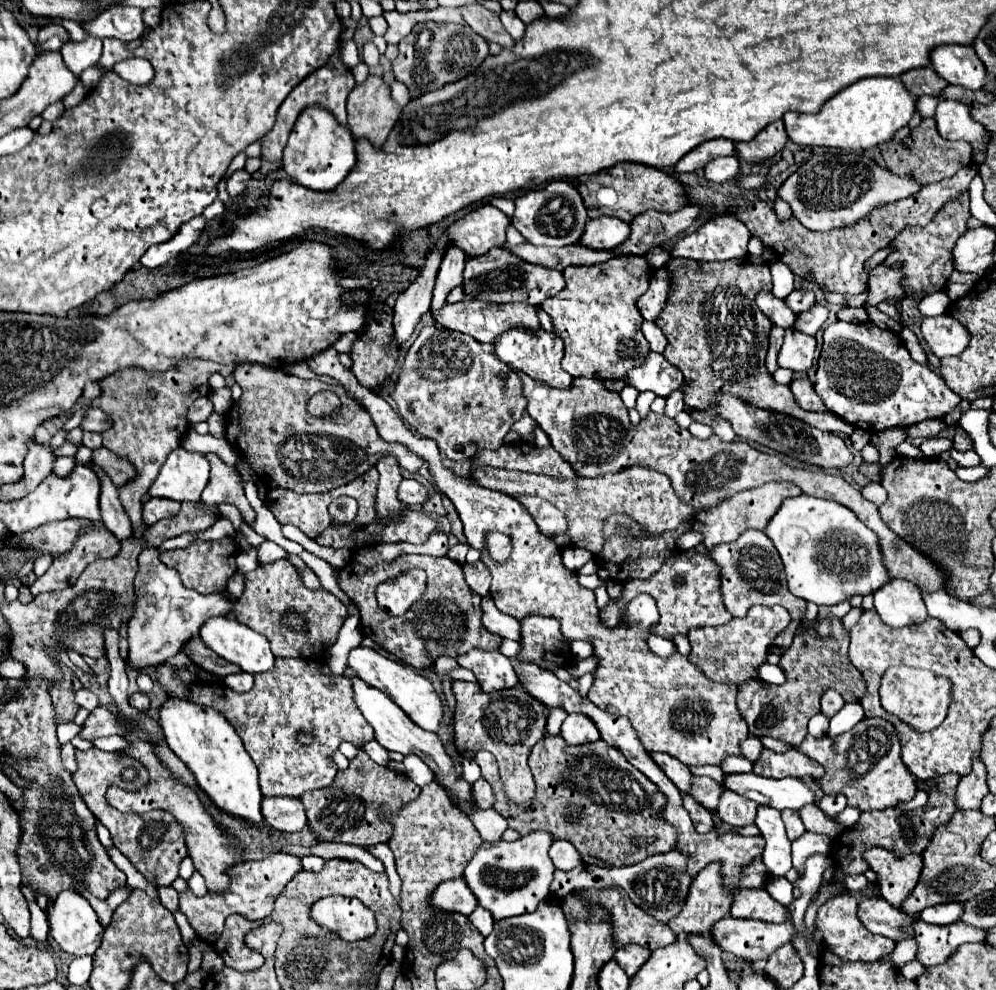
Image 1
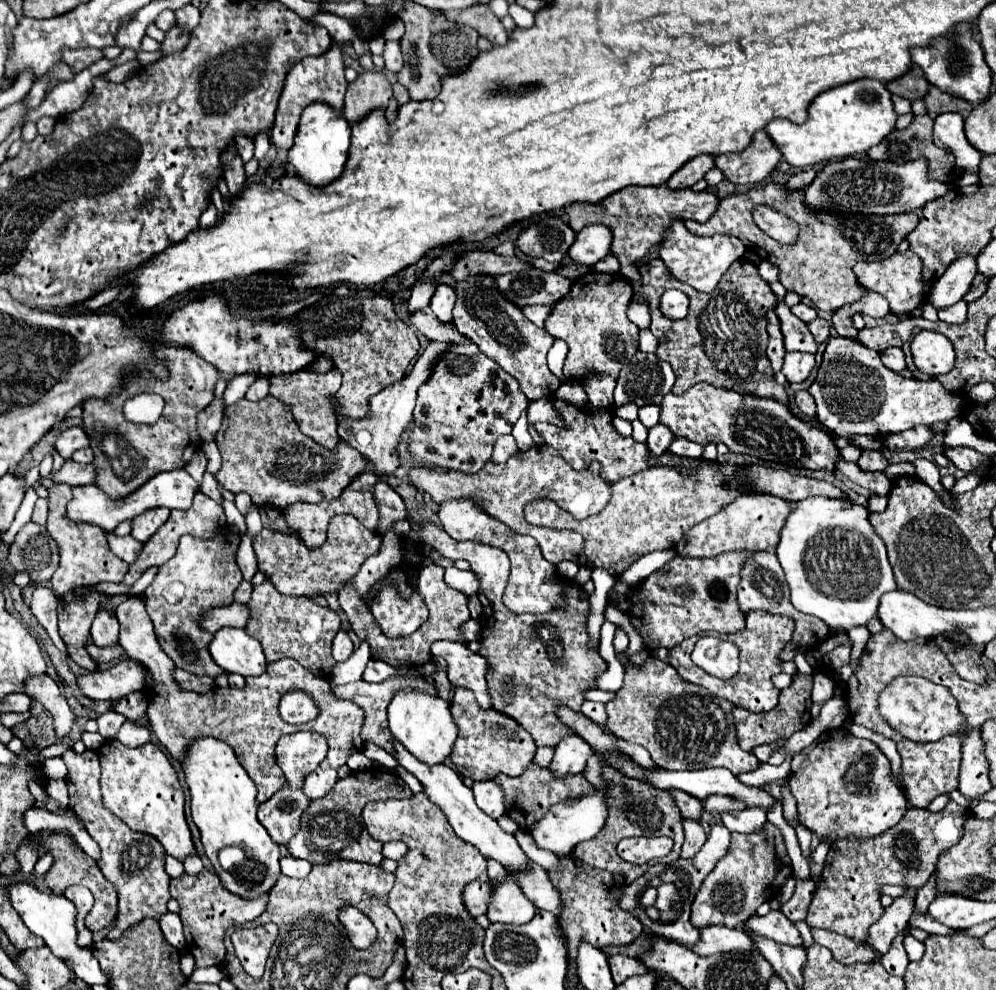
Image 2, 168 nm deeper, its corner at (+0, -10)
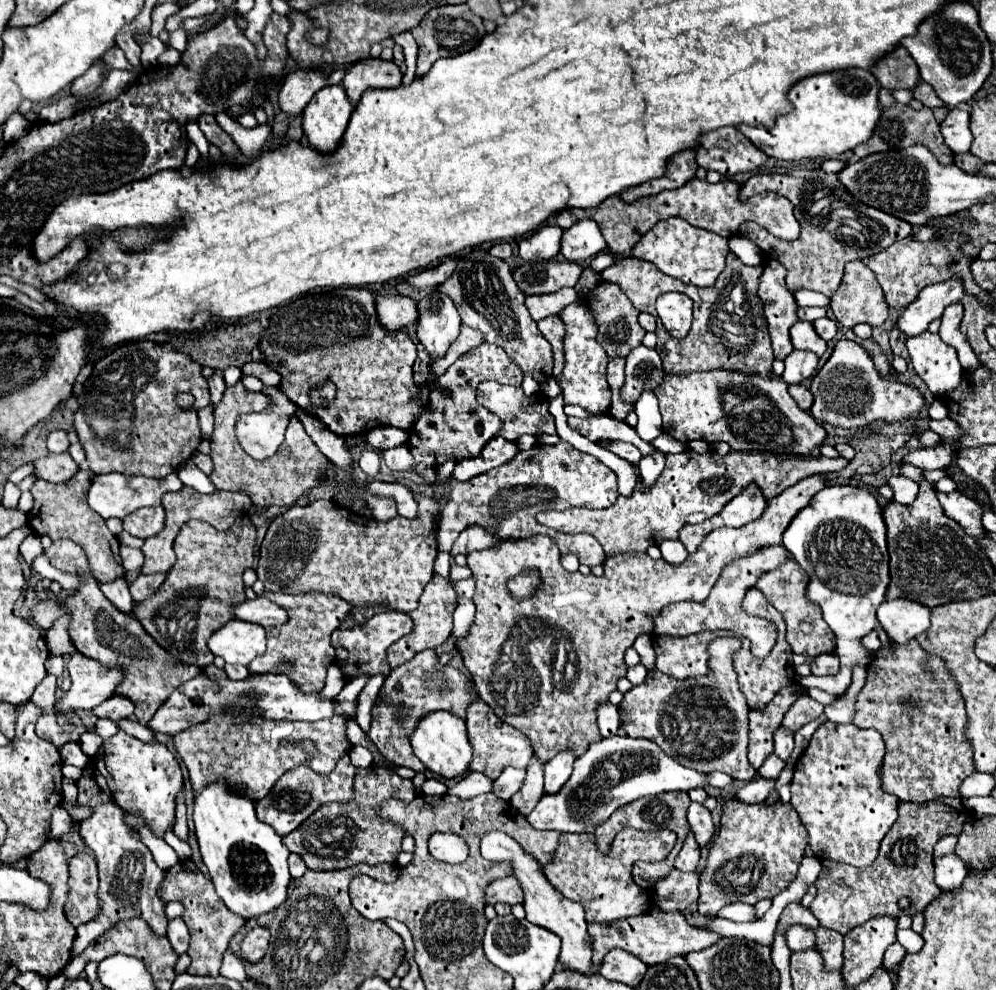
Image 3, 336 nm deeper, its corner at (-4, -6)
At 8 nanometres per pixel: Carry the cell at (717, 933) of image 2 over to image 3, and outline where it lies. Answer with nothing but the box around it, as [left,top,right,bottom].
[587,909,721,969]

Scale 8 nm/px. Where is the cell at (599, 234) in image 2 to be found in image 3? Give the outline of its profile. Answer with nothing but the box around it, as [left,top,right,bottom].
[561,219,607,261]

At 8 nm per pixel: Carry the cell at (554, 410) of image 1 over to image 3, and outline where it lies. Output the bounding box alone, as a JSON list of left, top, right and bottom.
[477,381,555,441]

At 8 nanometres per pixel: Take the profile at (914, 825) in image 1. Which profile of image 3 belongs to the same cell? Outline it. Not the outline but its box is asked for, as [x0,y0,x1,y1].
[809,797,967,935]

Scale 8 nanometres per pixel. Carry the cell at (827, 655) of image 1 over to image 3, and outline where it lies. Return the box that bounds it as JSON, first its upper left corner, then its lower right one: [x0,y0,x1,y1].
[749,685,801,769]

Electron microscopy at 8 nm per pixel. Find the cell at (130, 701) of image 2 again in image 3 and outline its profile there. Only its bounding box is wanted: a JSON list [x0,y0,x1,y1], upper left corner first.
[93,697,133,721]

